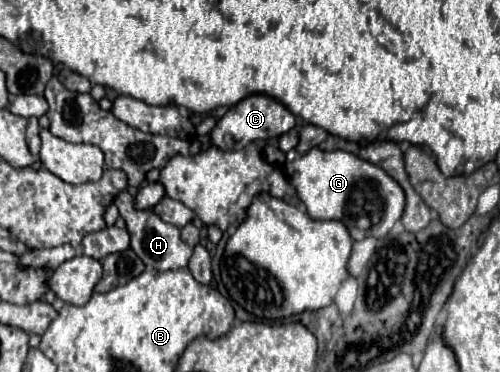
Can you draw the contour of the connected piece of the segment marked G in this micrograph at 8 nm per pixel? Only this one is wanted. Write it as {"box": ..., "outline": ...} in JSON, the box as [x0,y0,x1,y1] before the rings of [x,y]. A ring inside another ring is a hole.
{"box":[285,148,405,240],"outline":[[[313,148],[299,160],[287,162],[285,172],[295,172],[291,184],[307,206],[307,214],[315,220],[341,220],[347,224],[353,240],[363,240],[367,236],[383,238],[403,216],[405,194],[401,186],[383,168],[351,152],[323,152]]]}

